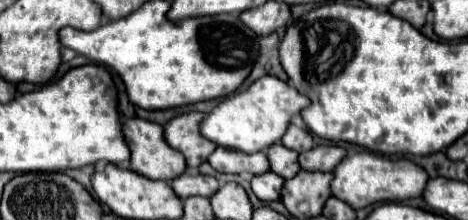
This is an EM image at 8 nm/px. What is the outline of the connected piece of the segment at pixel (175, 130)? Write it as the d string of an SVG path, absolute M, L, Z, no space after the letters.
M192 111L192 113L184 113L180 117L174 117L164 127L164 137L166 137L168 145L186 157L188 167L198 167L218 147L216 143L212 143L200 135L200 121L204 117L206 117L204 113Z

